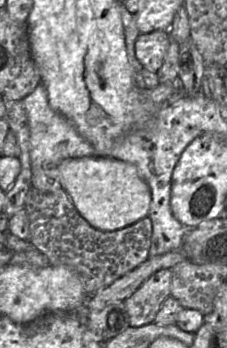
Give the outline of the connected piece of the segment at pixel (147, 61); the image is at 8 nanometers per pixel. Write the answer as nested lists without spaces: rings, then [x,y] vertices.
[[[168,30],[140,34],[135,42],[135,55],[143,68],[158,72],[163,65],[169,42]]]

